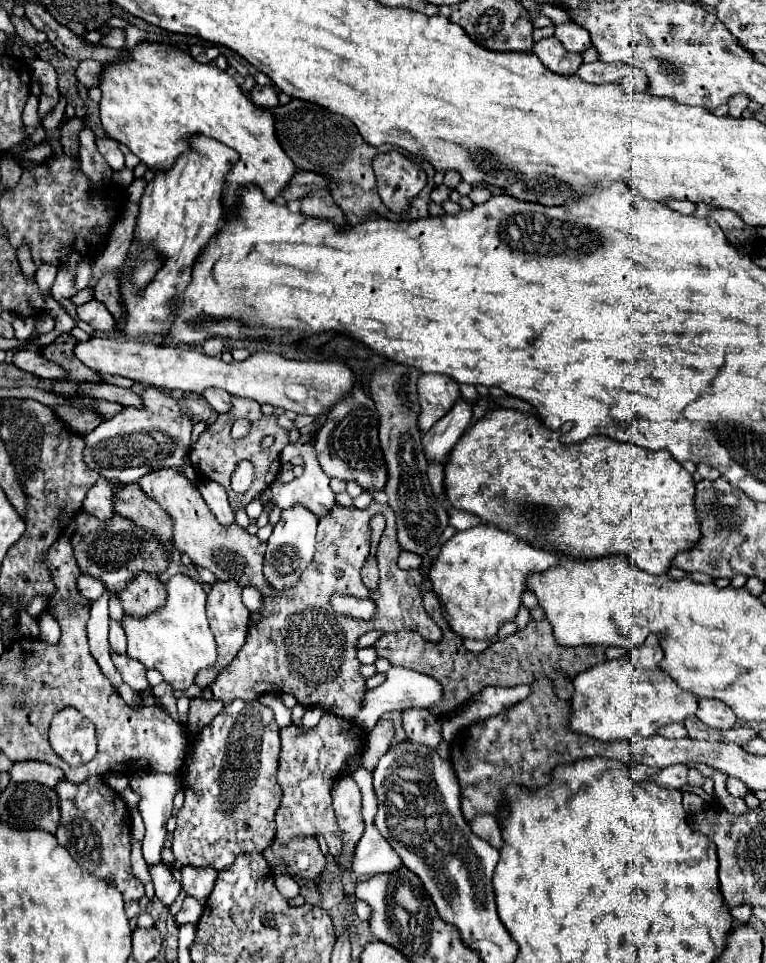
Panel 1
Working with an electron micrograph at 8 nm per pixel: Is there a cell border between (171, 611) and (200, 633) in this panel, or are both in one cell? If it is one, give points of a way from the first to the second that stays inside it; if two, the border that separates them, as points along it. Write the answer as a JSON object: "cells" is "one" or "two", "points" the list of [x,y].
{"cells":"one","points":[[185,628]]}

